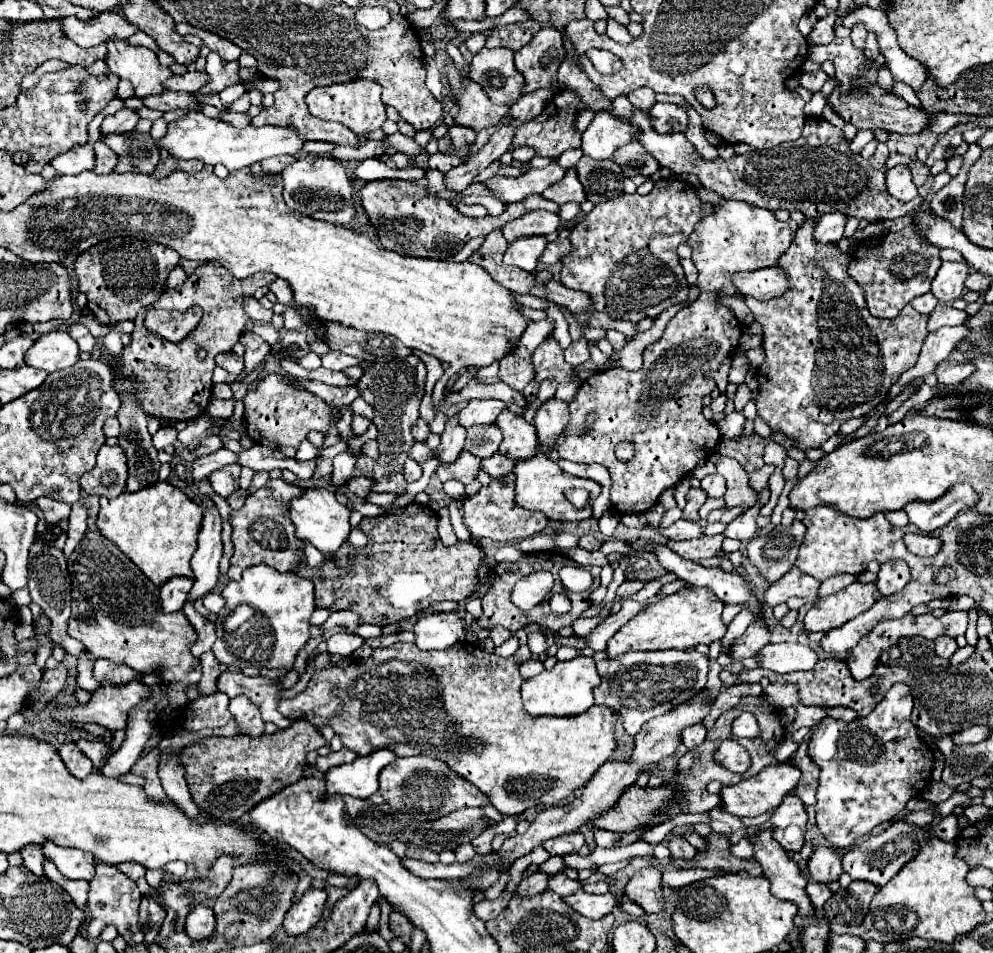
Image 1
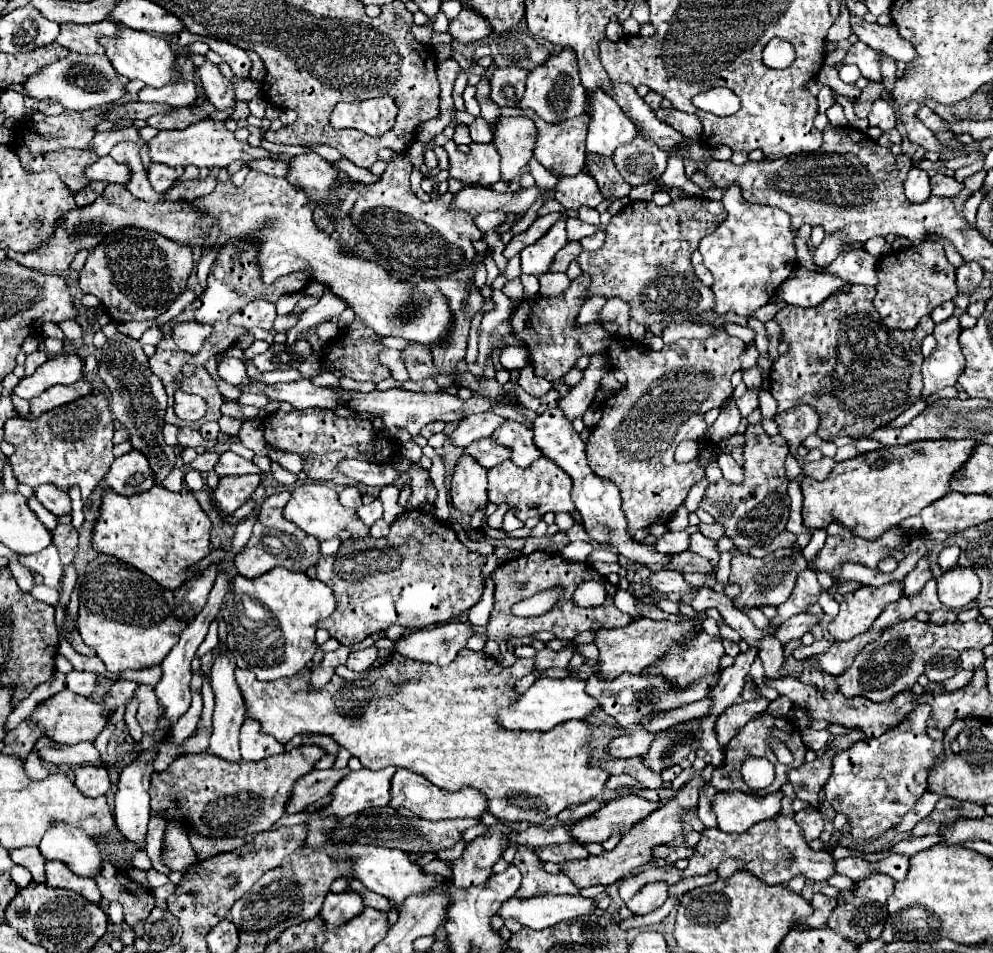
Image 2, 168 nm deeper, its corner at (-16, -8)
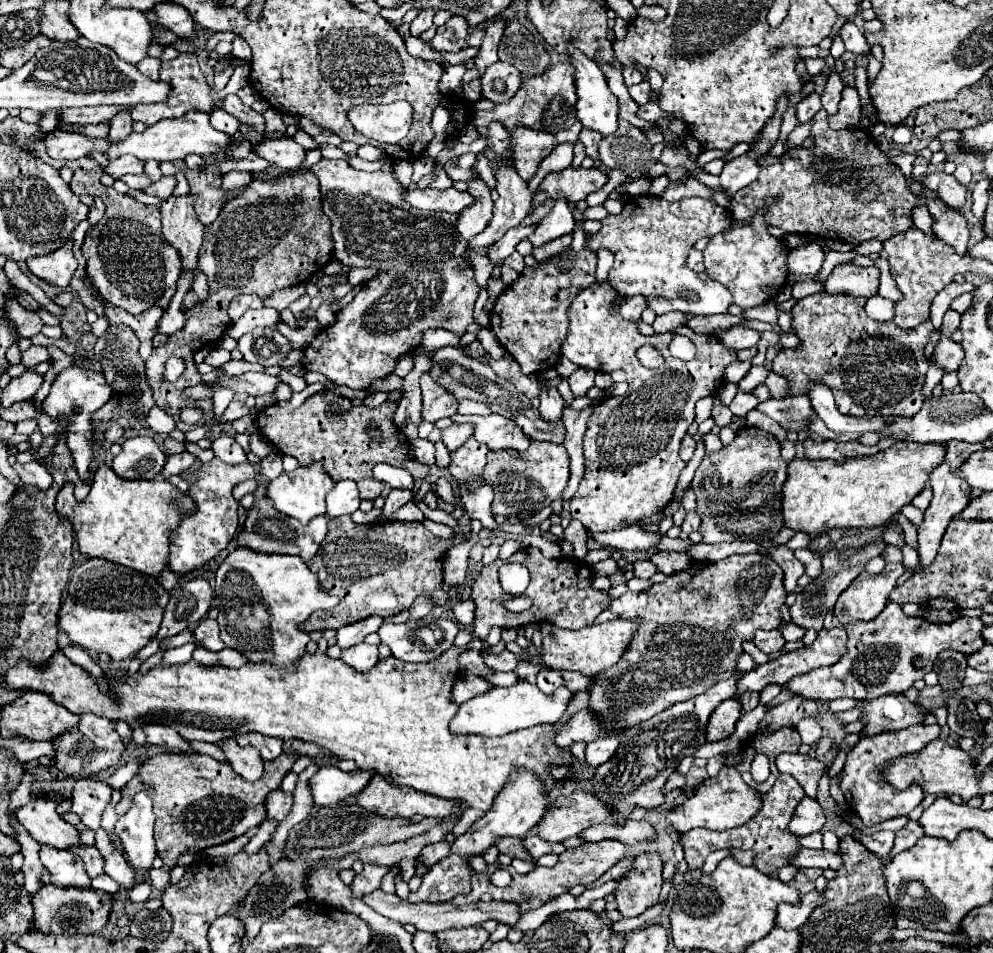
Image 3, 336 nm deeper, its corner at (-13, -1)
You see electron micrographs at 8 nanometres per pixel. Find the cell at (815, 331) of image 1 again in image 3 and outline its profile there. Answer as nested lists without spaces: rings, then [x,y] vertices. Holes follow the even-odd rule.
[[[809,295],[791,309],[793,313],[793,329],[801,339],[801,347],[783,349],[773,359],[773,371],[787,377],[791,395],[805,395],[809,391],[809,383],[825,383],[833,395],[841,413],[851,417],[913,417],[923,403],[923,385],[927,373],[927,357],[925,345],[935,331],[931,321],[921,323],[915,329],[901,329],[897,325],[879,323],[867,317],[865,299],[853,299],[851,295]]]

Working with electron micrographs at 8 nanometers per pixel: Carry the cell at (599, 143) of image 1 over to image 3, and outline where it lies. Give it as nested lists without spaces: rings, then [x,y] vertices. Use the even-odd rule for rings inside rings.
[[[569,47],[569,55],[567,61],[575,67],[575,83],[577,83],[577,119],[583,123],[583,127],[587,129],[595,129],[601,135],[611,135],[617,131],[617,97],[609,91],[607,87],[607,79],[603,75],[603,71],[599,69],[597,63],[593,63],[587,55],[583,55],[581,51],[577,51],[575,47]]]

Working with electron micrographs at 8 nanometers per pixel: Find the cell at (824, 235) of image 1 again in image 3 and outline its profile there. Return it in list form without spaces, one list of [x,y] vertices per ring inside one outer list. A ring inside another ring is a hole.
[[[817,243],[799,245],[787,255],[787,269],[797,275],[815,275],[823,265],[823,249]]]

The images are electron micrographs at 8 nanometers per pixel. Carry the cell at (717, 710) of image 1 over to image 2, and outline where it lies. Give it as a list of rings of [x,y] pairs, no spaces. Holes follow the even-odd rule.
[[[760,698],[754,702],[738,702],[736,706],[730,706],[724,714],[720,714],[720,718],[716,720],[716,736],[718,742],[722,746],[726,746],[730,742],[732,736],[736,736],[736,732],[754,716],[762,714],[768,708],[770,700]]]

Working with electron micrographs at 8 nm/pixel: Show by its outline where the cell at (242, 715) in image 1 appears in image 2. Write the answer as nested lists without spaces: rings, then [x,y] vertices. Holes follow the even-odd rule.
[[[246,718],[240,730],[240,752],[244,760],[262,760],[284,752],[284,744],[260,730],[260,722]]]

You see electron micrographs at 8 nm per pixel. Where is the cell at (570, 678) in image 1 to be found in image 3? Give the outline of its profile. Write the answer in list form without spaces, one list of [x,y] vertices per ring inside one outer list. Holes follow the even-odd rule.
[[[519,681],[513,687],[493,687],[481,695],[475,695],[473,699],[461,703],[457,715],[449,723],[449,729],[455,735],[497,737],[497,735],[507,735],[507,733],[527,729],[533,725],[557,723],[567,707],[571,695],[573,693],[567,687],[559,687],[555,693],[545,695],[539,691],[537,685],[531,685],[527,681]]]

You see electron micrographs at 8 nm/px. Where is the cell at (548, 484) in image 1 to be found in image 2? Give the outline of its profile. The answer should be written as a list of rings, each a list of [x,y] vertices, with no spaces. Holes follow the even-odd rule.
[[[544,456],[528,468],[518,468],[516,464],[508,460],[488,470],[488,498],[496,504],[500,504],[502,498],[506,498],[508,504],[514,506],[516,516],[522,522],[526,522],[532,516],[542,518],[546,512],[554,512],[554,514],[556,512],[568,512],[568,514],[576,512],[570,495],[572,486],[570,476],[564,470],[560,470],[550,458],[544,458]]]

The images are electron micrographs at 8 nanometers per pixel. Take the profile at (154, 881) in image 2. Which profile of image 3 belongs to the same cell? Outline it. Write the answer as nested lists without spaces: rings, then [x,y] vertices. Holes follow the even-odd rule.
[[[151,869],[149,871],[149,881],[157,891],[165,891],[169,887],[169,873],[163,869]]]

